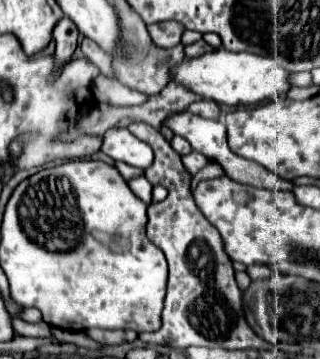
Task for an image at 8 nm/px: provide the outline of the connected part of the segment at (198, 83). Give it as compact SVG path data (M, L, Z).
M216 49L198 59L186 57L182 67L176 69L174 81L186 85L190 91L204 95L206 99L212 99L216 103L242 107L242 105L256 105L262 101L270 101L276 95L288 93L288 89L292 87L290 77L292 73L284 71L272 57Z

